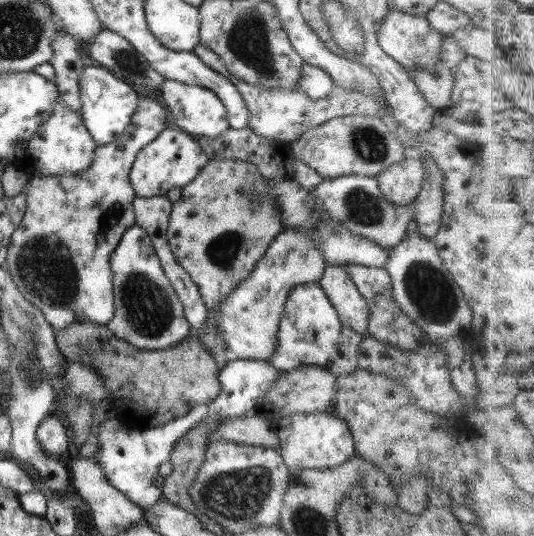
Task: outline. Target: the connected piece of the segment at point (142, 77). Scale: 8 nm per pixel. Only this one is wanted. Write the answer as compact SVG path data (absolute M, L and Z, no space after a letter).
M102 30L90 46L90 57L106 68L112 75L133 87L160 91L167 80L160 75L148 60L134 49L121 35L110 30Z

